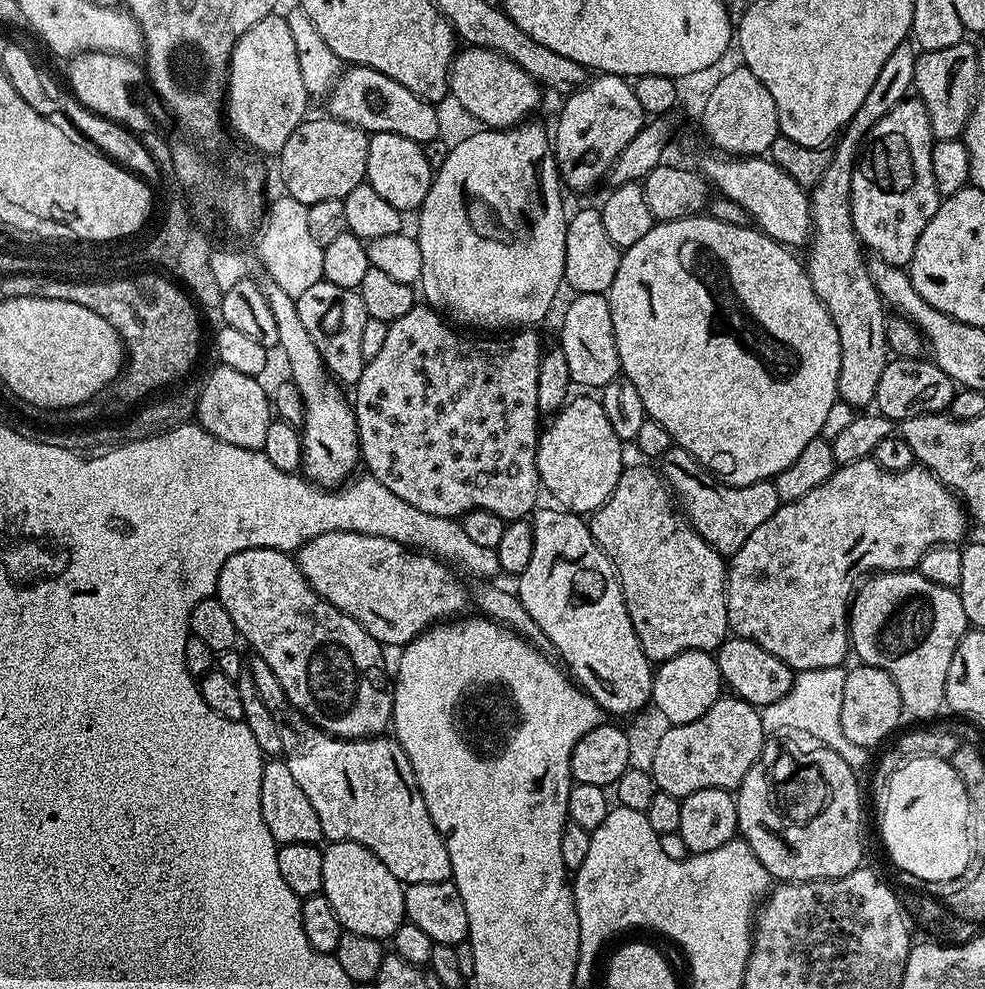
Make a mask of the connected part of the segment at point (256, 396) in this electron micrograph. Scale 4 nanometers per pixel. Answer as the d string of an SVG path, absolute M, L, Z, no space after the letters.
M216 366L209 374L200 396L195 397L195 419L200 427L205 428L214 438L230 442L230 446L242 446L246 450L263 449L266 429L274 419L274 409L269 389L264 389L260 383L257 377L238 374L238 370Z

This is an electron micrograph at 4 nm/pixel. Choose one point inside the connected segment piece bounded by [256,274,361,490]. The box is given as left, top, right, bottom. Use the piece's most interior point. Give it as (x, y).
(330, 447)

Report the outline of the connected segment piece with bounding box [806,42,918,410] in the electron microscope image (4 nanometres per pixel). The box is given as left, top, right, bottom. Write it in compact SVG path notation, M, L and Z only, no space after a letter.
M905 42L891 52L890 58L886 58L881 72L878 73L878 78L874 78L874 86L870 86L870 91L862 101L862 106L858 106L858 110L854 110L854 118L850 118L848 125L839 133L838 139L835 141L836 149L834 147L831 149L828 158L826 174L822 174L820 181L810 190L812 234L806 248L808 251L808 260L806 256L808 277L814 286L814 294L818 294L818 298L826 306L826 310L838 330L838 338L842 346L842 366L838 370L839 399L846 401L849 406L857 410L867 409L875 401L878 378L882 378L882 370L888 365L890 349L888 346L888 320L886 315L884 316L886 305L870 278L866 252L861 245L860 236L854 230L852 221L852 171L856 168L856 158L868 131L886 114L890 114L890 110L894 110L894 106L909 99L910 93L913 91L912 83L914 82L914 66L917 55L918 49L915 43Z

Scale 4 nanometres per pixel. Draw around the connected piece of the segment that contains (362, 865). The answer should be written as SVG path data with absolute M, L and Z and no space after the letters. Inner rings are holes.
M338 840L329 843L323 849L322 858L322 886L324 887L322 895L334 906L334 914L338 914L338 922L346 932L365 935L367 938L387 941L396 933L398 926L405 923L404 914L404 889L394 874L390 874L388 867L380 861L370 849L362 846L358 842L349 840Z

